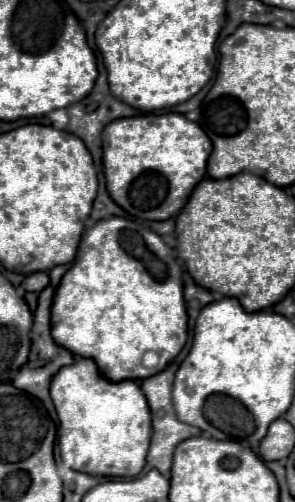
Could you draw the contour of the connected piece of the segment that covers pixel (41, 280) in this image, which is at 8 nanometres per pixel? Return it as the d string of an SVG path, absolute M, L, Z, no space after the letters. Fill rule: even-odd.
M34 272L34 274L28 274L22 282L22 288L26 292L42 292L44 288L48 286L48 274L46 272Z

